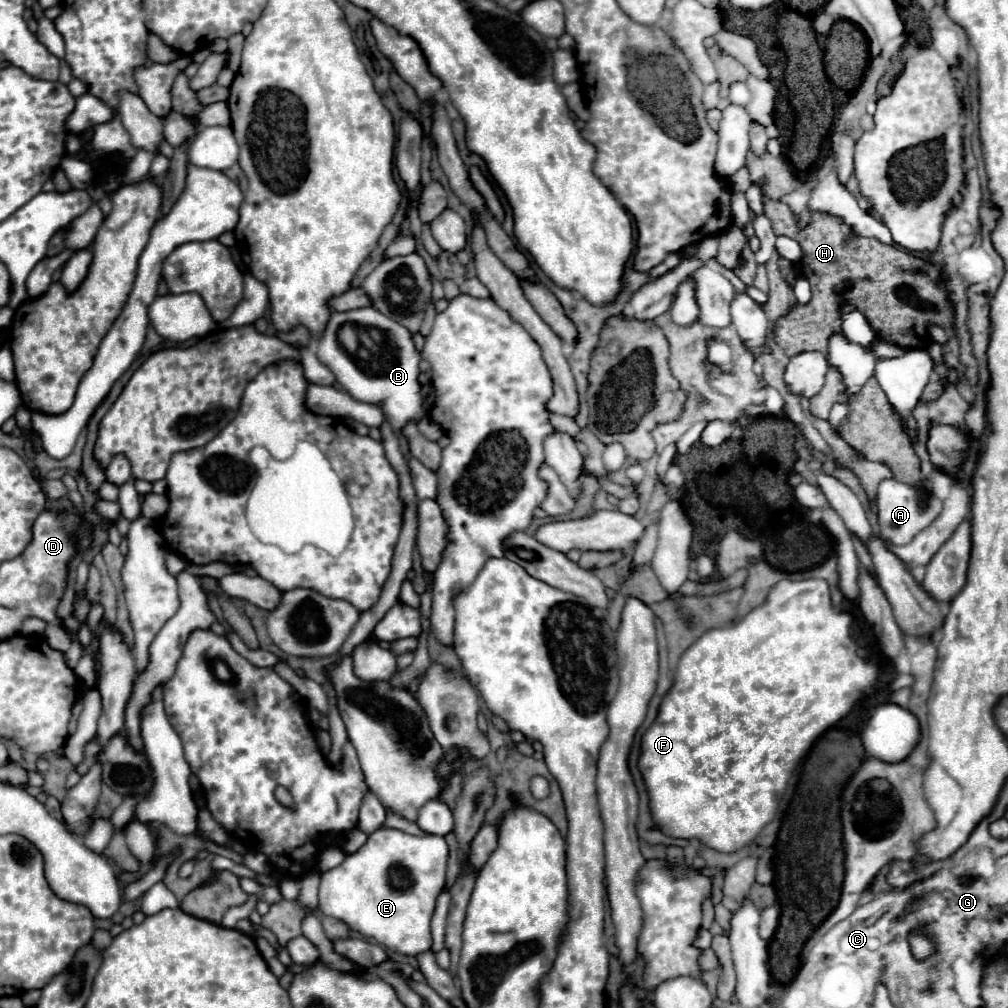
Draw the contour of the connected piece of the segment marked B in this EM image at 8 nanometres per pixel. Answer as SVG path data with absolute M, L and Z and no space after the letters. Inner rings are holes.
M361 308L361 310L349 310L349 312L333 312L331 320L327 324L327 330L317 340L317 358L335 374L337 382L349 392L355 400L367 402L373 406L379 406L389 428L395 432L401 444L401 452L405 460L409 462L413 456L409 452L409 442L403 436L403 428L409 422L419 422L427 414L423 410L423 396L421 396L421 382L419 382L419 362L421 354L413 344L413 334L399 324L397 320L381 314L375 308ZM343 324L353 324L357 328L377 328L377 334L381 336L381 362L367 362L359 356L351 356L339 342L337 332Z

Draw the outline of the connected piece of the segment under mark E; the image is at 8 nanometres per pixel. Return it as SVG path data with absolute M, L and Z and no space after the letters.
M393 828L377 830L363 848L321 876L319 910L343 920L351 930L375 938L395 954L427 952L431 950L429 922L435 900L445 888L447 858L449 846L443 836L411 836Z

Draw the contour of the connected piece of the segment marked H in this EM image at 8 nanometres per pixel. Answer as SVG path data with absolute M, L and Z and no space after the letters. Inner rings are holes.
M765 198L763 204L765 216L771 220L775 234L783 234L799 242L803 250L803 258L799 264L801 276L809 280L813 290L813 298L809 304L797 306L777 322L775 342L785 350L787 356L809 350L827 356L829 338L833 334L841 334L843 306L855 306L867 318L879 338L901 348L923 348L923 344L927 348L929 324L937 324L949 334L955 332L955 306L949 300L949 292L941 288L941 266L905 252L903 248L883 244L877 238L855 236L853 240L847 240L847 236L853 236L853 230L837 216L813 212L807 226L799 228L787 204L773 202L769 198ZM841 282L849 282L849 286L843 292L835 292L835 286Z

